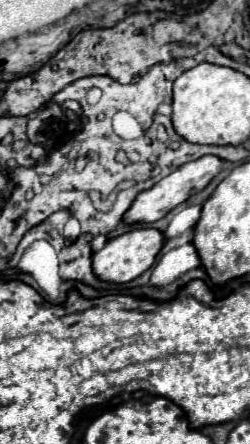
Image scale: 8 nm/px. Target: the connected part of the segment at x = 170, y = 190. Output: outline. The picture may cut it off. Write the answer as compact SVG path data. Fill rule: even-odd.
M204 155L204 157L196 159L196 161L190 161L190 163L180 165L174 173L170 173L170 175L164 177L164 179L160 179L152 189L142 191L142 193L136 197L136 201L132 203L132 207L128 209L124 221L126 221L126 223L138 223L138 221L142 221L142 223L152 223L152 221L162 219L168 211L172 211L176 205L184 203L190 195L196 195L198 191L202 191L202 189L220 173L222 167L224 167L224 159L220 159L220 157L216 157L216 155Z

